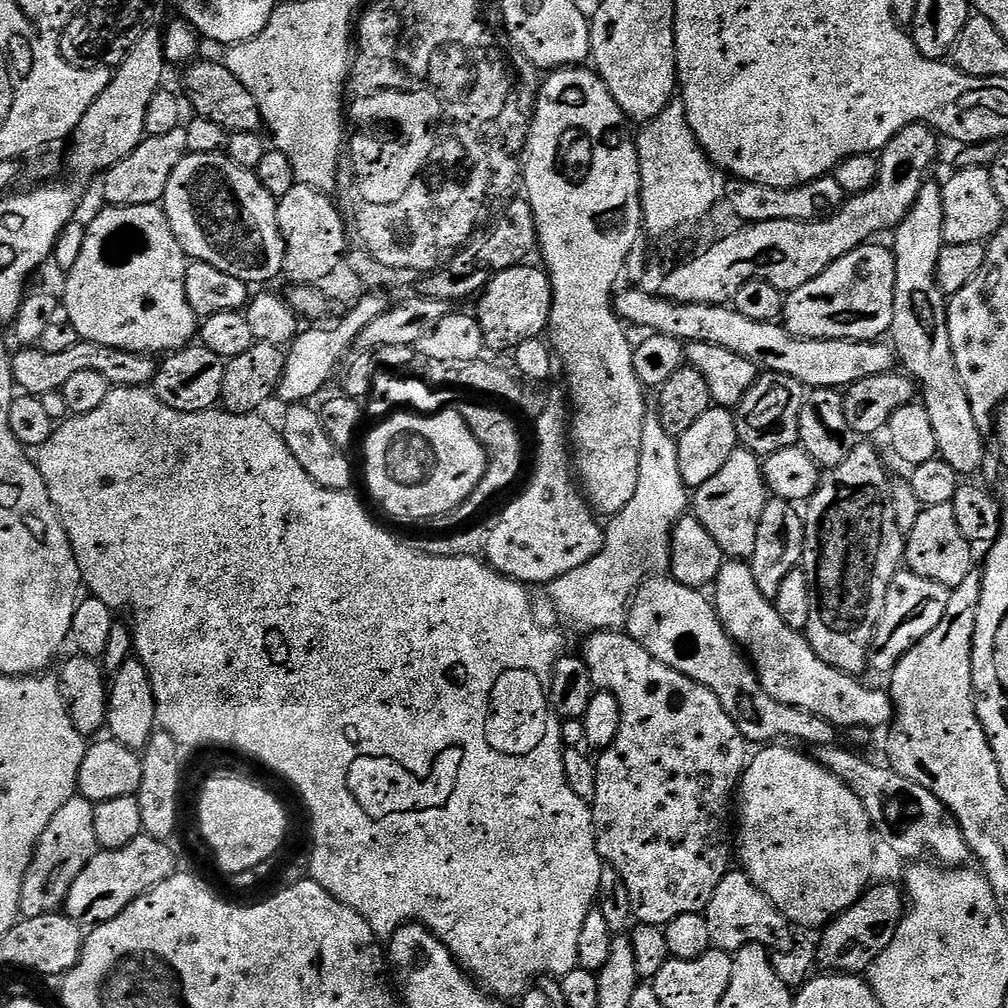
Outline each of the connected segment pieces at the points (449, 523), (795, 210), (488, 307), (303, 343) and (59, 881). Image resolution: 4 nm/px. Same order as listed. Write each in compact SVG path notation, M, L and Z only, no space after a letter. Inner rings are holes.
M468 404L463 405L462 411L464 421L470 426L470 430L488 454L488 469L482 482L474 490L474 494L470 494L470 498L466 498L466 502L462 502L462 506L450 510L446 514L438 514L430 521L430 528L433 528L433 533L436 534L463 529L465 525L472 522L467 522L467 520L474 519L483 510L487 500L492 500L499 492L506 491L519 478L520 471L524 468L524 440L520 437L520 428L502 409L491 408L488 404Z
M829 174L818 178L809 184L803 184L800 188L791 190L781 190L778 188L767 188L754 182L737 180L735 178L727 181L729 184L722 188L722 196L728 199L728 204L732 207L734 215L744 224L761 224L762 222L818 222L830 218L837 210L844 205L846 193L842 186L838 186L835 175Z
M531 264L511 267L496 275L479 295L477 320L482 326L485 347L489 350L508 350L524 341L537 339L546 331L553 306L552 283L547 273Z
M384 294L361 295L351 305L350 308L353 308L337 324L332 324L329 328L305 327L296 335L295 340L287 345L287 356L278 389L278 400L281 400L284 406L315 401L315 396L331 382L336 367L349 359L350 353L356 348L358 334L362 334L362 330L366 330L366 326L370 326L374 318L378 318L390 307L390 300L386 297L388 296Z
M77 794L70 798L70 802L66 802L66 806L62 806L62 810L58 810L58 814L54 814L50 826L46 826L36 847L36 853L32 855L32 864L28 867L24 889L20 895L20 911L25 917L38 918L47 912L57 911L67 900L70 886L74 886L74 878L78 878L78 874L82 874L82 870L86 870L86 866L95 858L98 851L94 828L95 810L96 805L91 800Z

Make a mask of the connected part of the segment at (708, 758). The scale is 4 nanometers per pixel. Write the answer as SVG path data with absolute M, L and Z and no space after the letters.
M596 630L584 644L582 658L588 663L588 669L597 689L614 694L618 698L618 706L622 710L622 722L618 730L618 738L605 752L599 753L596 760L598 774L598 791L590 802L592 821L596 831L596 849L600 851L600 859L605 865L614 867L622 874L622 882L626 882L626 890L630 890L633 917L642 924L659 924L661 926L674 922L674 918L682 918L682 914L703 913L708 907L714 890L718 890L718 882L730 870L734 860L734 828L728 825L728 811L734 808L734 793L740 783L744 769L750 759L750 745L738 730L736 723L726 714L722 702L706 686L694 682L686 674L658 662L646 649L624 630Z

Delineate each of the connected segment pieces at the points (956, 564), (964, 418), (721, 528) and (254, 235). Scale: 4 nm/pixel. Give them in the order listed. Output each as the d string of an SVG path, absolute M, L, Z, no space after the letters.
M951 504L921 507L918 522L914 522L906 534L903 563L907 571L918 574L918 578L930 578L930 582L938 582L951 590L957 588L966 574L974 570L972 552L973 545L968 544L966 538L962 538L962 530L958 530Z
M925 182L910 214L902 218L902 222L894 229L896 236L890 241L896 281L894 282L894 322L890 333L890 343L896 349L899 363L903 371L918 383L922 391L922 403L926 414L930 414L930 422L934 426L934 434L938 437L938 456L961 477L968 478L984 464L985 433L978 430L974 422L974 410L970 408L970 398L966 394L966 386L962 386L962 378L958 378L958 370L954 362L954 350L950 344L950 326L948 325L948 300L936 281L938 270L938 254L944 249L944 211L942 198L944 193L939 183Z
M737 446L734 454L730 454L730 459L722 465L722 470L695 489L690 508L698 522L718 542L725 557L750 558L758 542L758 522L762 522L762 510L766 510L769 499L761 457L749 448Z
M215 152L184 155L182 162L174 166L170 182L166 182L162 207L170 222L170 230L189 261L206 262L222 270L222 274L230 274L230 278L238 278L249 286L268 286L284 271L284 239L278 226L277 203L277 197L262 186L253 169L238 166L227 154Z

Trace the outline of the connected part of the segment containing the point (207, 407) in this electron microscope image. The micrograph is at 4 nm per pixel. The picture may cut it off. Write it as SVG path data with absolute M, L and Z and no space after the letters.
M80 339L77 344L70 346L70 350L61 350L58 354L46 354L46 350L42 350L38 346L24 346L19 351L20 353L17 351L12 357L12 373L16 379L17 389L29 396L43 398L51 392L61 391L66 386L66 381L74 374L79 374L81 370L95 370L98 374L105 376L112 385L121 388L142 388L150 385L151 391L155 392L162 402L166 402L166 406L179 412L210 412L220 404L222 378L224 377L226 362L218 354L214 354L214 350L206 350L203 346L189 346L178 352L165 355L163 357L164 362L157 374L156 364L152 361L155 359L151 355L143 352L114 350L110 346L98 346L98 342L90 342L89 340Z

